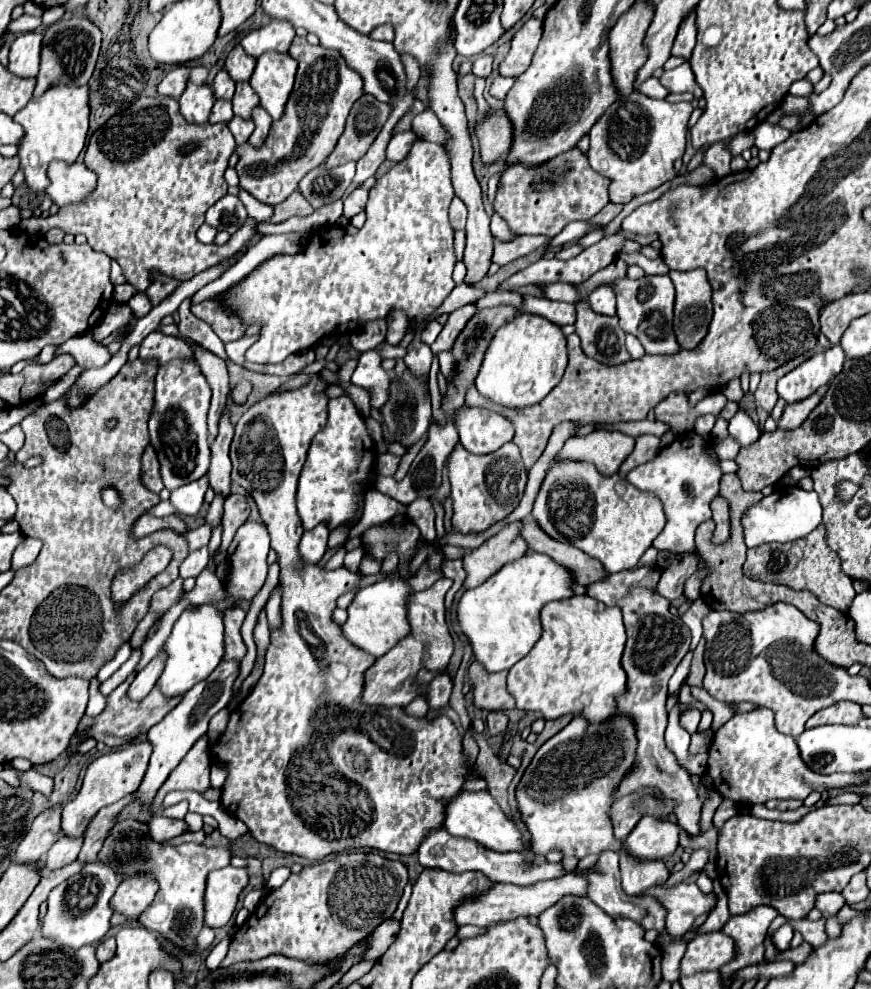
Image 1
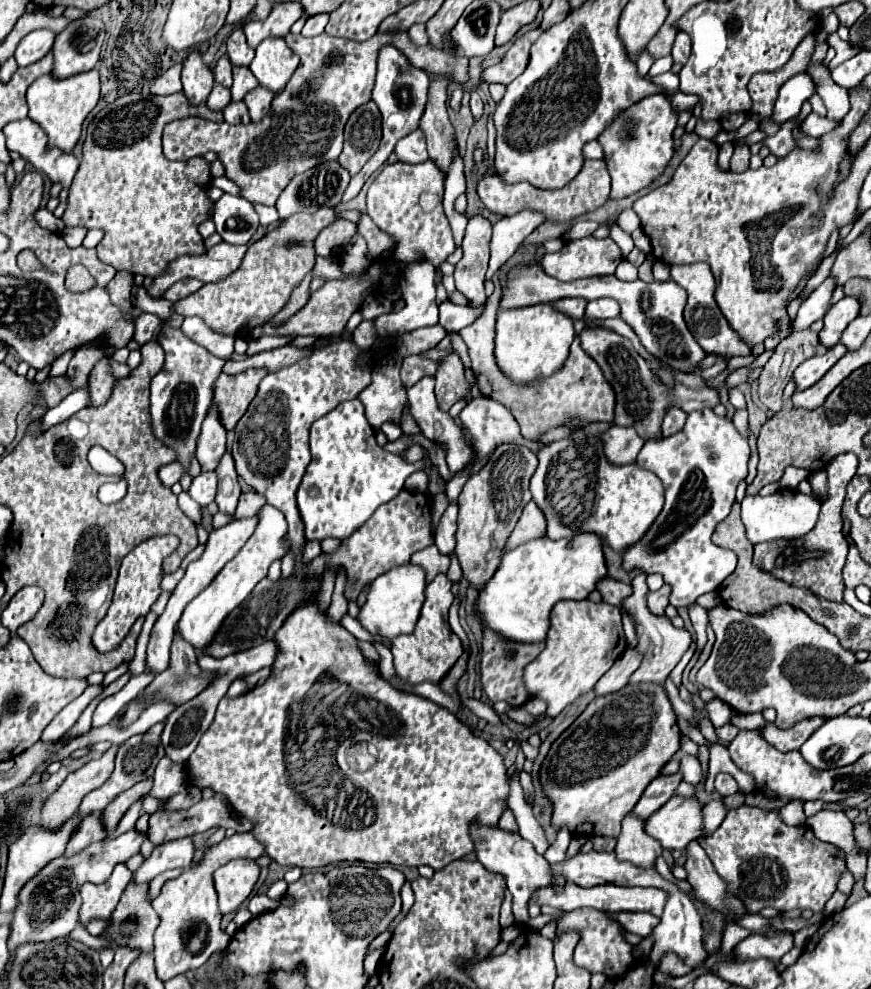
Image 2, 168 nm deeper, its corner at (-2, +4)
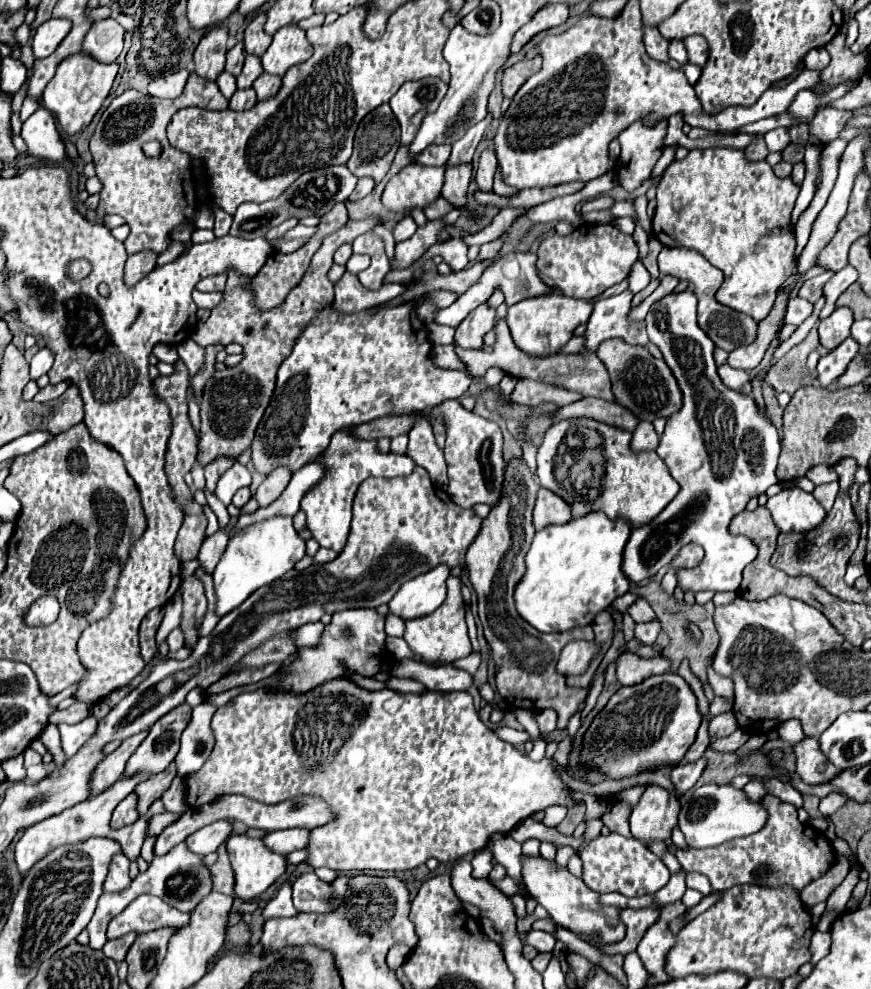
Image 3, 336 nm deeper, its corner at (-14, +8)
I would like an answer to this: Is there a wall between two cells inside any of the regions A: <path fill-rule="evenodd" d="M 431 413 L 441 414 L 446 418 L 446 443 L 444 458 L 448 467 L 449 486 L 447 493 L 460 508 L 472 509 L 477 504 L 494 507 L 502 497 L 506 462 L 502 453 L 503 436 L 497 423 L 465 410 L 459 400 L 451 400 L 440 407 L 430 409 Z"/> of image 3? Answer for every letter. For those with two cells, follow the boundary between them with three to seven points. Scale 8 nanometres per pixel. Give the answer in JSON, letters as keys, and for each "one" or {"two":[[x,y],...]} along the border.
{"A":"one"}

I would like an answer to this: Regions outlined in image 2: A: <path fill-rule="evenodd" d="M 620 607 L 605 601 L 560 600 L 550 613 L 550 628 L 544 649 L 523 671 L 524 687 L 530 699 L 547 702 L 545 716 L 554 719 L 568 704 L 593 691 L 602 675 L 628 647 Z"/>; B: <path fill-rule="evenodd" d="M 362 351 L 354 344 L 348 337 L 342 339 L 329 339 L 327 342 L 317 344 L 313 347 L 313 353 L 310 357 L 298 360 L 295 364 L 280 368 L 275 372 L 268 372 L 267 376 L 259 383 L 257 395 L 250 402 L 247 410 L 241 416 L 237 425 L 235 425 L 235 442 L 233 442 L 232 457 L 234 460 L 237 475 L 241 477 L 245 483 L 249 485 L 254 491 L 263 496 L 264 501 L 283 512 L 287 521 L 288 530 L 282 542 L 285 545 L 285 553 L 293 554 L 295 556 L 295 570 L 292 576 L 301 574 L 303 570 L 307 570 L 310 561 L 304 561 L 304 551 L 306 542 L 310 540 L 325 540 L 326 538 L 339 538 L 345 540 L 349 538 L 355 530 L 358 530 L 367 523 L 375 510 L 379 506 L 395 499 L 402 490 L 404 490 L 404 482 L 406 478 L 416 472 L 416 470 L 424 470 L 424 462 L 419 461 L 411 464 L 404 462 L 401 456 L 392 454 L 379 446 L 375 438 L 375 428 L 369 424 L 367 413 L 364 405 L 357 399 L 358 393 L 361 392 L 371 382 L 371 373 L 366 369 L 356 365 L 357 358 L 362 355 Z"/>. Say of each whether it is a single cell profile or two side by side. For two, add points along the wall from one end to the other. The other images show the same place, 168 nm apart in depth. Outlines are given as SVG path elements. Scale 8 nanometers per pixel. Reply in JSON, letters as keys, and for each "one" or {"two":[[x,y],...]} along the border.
{"A":"one","B":{"two":[[356,398],[340,402],[310,426],[308,446],[311,457],[295,493],[307,540]]}}

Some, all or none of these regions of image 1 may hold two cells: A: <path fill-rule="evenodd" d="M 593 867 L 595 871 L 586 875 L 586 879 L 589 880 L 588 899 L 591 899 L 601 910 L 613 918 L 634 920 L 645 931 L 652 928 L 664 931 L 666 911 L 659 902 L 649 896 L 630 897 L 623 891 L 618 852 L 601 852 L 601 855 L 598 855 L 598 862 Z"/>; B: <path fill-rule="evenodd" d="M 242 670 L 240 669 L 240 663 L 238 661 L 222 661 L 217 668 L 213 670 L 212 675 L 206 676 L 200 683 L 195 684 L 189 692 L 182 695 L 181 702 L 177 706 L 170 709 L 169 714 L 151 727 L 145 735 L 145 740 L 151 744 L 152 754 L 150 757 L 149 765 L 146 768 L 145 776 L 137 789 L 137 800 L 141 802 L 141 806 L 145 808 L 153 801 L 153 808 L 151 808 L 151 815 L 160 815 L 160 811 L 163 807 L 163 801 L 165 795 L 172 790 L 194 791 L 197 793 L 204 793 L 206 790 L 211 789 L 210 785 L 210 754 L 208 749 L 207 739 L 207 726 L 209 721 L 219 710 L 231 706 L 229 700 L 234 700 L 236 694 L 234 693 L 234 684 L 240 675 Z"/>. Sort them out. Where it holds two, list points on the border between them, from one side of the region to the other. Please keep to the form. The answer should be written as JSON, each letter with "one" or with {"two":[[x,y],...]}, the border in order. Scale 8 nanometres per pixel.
{"A":"one","B":{"two":[[206,736],[204,734],[170,772],[166,780],[156,791],[153,800]]}}

